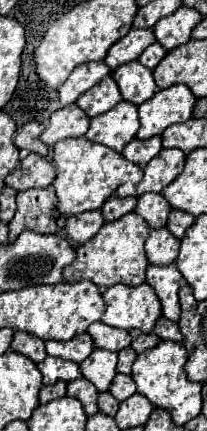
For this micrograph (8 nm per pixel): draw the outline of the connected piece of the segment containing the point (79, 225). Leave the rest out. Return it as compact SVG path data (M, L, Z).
M85 211L85 213L79 213L79 215L67 217L65 231L67 231L69 239L73 239L77 245L83 245L101 229L103 223L105 221L101 217L101 211Z

